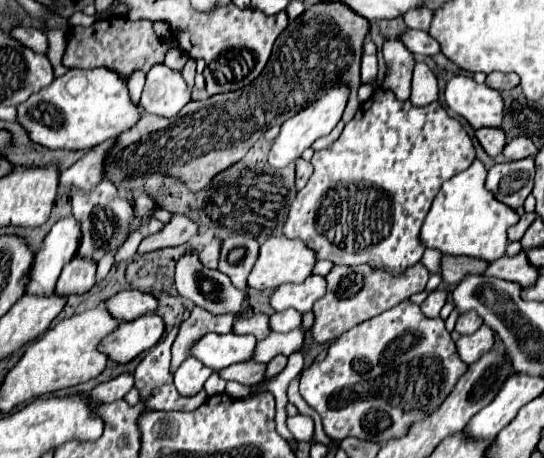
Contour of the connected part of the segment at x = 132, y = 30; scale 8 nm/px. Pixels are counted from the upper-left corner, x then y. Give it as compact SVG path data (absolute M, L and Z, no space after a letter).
M103 17L103 19L97 19L95 25L91 27L73 27L67 37L63 65L69 69L71 67L79 67L79 69L109 67L125 77L129 77L135 69L143 69L147 73L151 65L163 61L167 47L177 45L173 37L163 41L163 37L169 31L169 27L163 21L155 21L153 27L151 27L151 21L131 21L127 17Z

